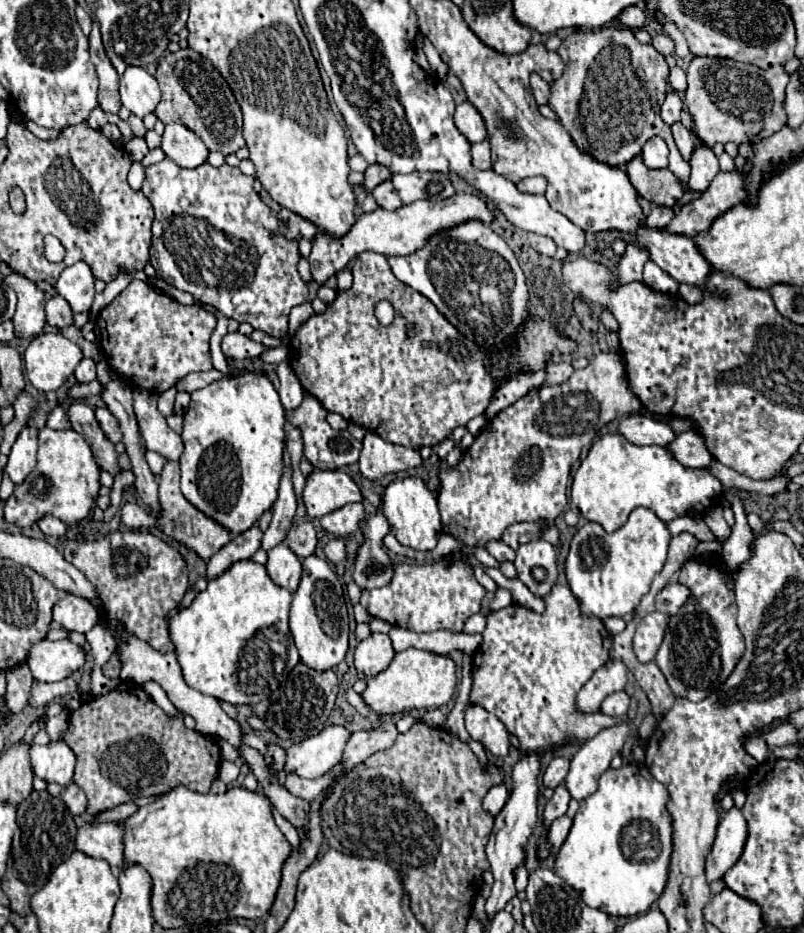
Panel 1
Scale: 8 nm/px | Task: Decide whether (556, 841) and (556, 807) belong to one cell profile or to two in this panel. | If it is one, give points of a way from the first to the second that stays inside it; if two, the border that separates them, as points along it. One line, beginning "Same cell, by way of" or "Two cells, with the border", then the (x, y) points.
Two cells, with the border (546, 830), (549, 828), (549, 825), (555, 819), (558, 819), (559, 817), (566, 815)

